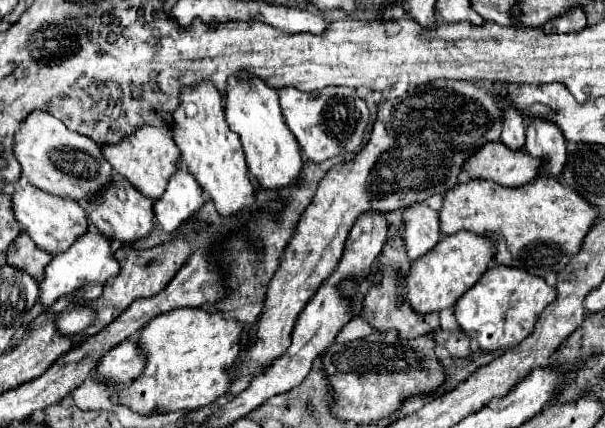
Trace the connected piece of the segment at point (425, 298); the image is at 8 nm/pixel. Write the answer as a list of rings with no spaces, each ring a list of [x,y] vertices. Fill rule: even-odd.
[[[458,231],[452,237],[444,237],[432,251],[428,251],[428,255],[420,257],[408,273],[408,301],[410,301],[412,309],[418,313],[432,313],[432,311],[442,311],[442,309],[454,307],[456,301],[488,271],[488,267],[494,259],[494,253],[496,253],[496,243],[486,235]]]

